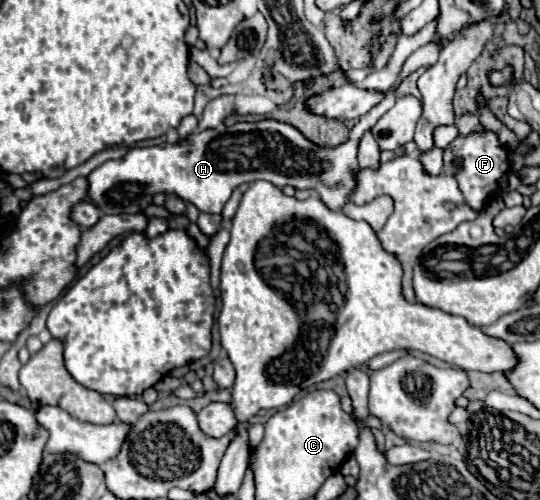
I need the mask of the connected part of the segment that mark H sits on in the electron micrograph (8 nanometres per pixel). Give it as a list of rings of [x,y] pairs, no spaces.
[[[436,35],[428,45],[414,51],[398,73],[398,81],[390,87],[390,97],[386,97],[380,105],[368,111],[358,125],[350,131],[350,139],[338,147],[324,149],[308,141],[298,129],[288,123],[280,123],[274,119],[266,119],[260,123],[236,123],[234,127],[216,127],[206,131],[196,131],[178,143],[162,143],[154,147],[136,147],[128,155],[116,161],[106,161],[96,167],[88,179],[88,201],[94,203],[102,215],[114,213],[136,213],[138,199],[146,193],[176,193],[180,199],[190,201],[200,212],[222,213],[222,207],[230,199],[232,191],[240,183],[250,181],[270,181],[276,187],[284,187],[284,183],[294,189],[314,189],[320,199],[330,209],[342,209],[342,205],[350,199],[350,193],[356,185],[354,173],[358,171],[356,149],[358,141],[396,101],[396,87],[416,69],[430,67],[438,61],[442,37]]]

